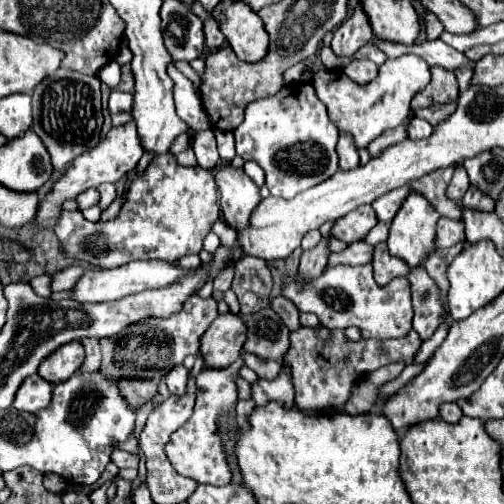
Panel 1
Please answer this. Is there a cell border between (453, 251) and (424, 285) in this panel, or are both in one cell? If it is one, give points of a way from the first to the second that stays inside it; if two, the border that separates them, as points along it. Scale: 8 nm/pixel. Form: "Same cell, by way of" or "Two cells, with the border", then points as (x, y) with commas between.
Two cells, with the border (422, 266), (426, 269), (428, 276), (438, 285), (440, 302), (444, 310), (449, 313)

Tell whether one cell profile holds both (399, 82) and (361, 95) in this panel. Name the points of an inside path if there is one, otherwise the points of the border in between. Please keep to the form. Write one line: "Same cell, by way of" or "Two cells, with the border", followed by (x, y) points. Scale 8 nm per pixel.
Same cell, by way of (380, 89)

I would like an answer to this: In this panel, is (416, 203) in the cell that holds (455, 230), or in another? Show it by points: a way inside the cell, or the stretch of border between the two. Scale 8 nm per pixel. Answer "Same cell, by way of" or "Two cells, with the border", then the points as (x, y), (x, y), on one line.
Two cells, with the border (435, 251), (434, 241), (436, 237), (437, 223), (439, 222), (439, 219), (441, 217)

